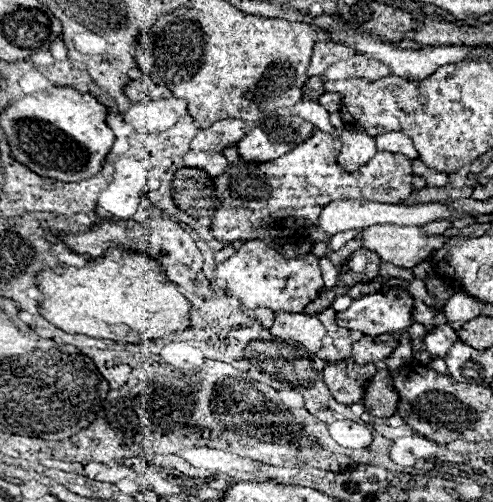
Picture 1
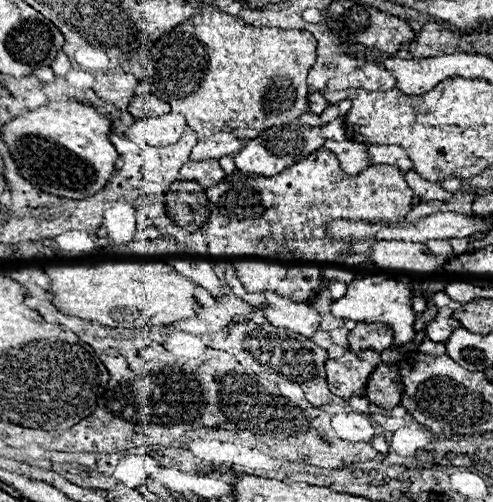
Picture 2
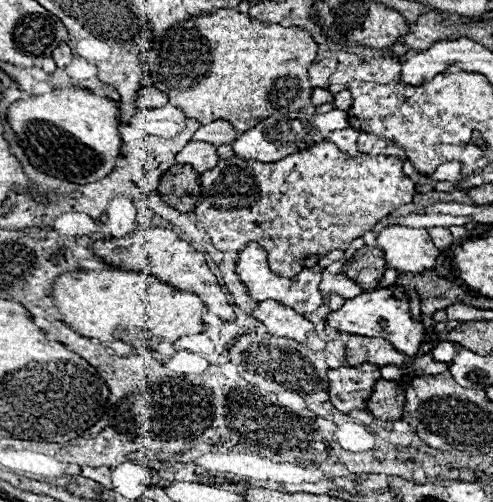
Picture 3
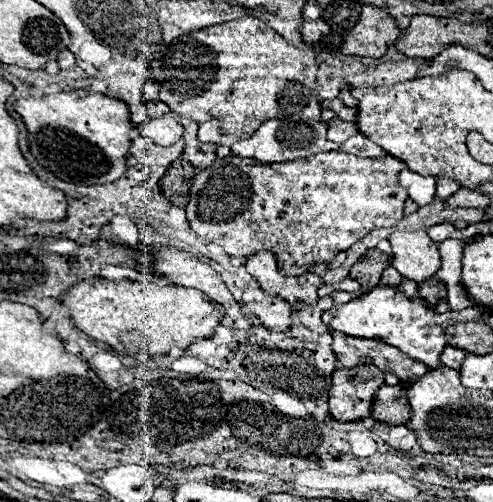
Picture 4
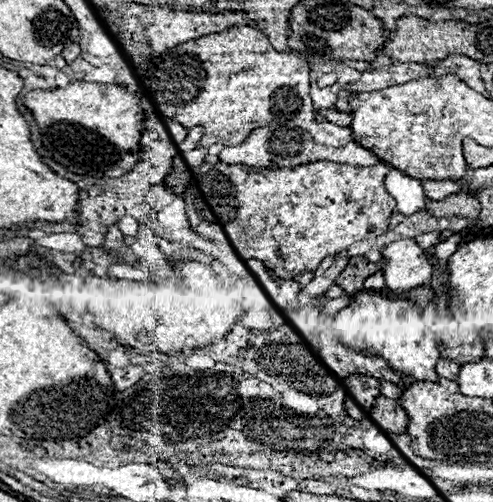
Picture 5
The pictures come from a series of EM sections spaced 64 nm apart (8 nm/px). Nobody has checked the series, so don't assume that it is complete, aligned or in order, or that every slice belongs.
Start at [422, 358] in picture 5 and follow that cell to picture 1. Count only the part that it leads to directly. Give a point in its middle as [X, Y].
[386, 313]

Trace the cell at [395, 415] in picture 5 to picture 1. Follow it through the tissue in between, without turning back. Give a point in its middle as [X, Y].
[381, 400]

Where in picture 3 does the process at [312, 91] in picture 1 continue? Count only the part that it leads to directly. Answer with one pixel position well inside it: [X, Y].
[320, 97]

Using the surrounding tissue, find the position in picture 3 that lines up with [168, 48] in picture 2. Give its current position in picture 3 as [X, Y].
[168, 37]

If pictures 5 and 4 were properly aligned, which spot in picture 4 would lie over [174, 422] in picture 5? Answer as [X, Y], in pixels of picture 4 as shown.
[163, 427]

